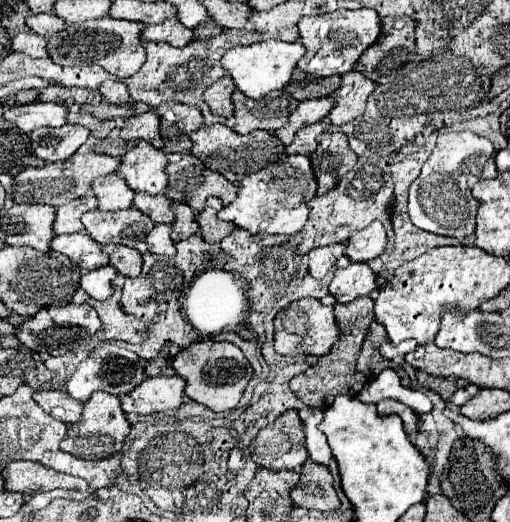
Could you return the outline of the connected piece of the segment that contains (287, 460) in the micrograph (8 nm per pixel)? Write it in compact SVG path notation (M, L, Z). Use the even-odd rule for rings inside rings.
M295 409L279 415L249 443L251 459L265 469L297 469L309 457L301 419Z

